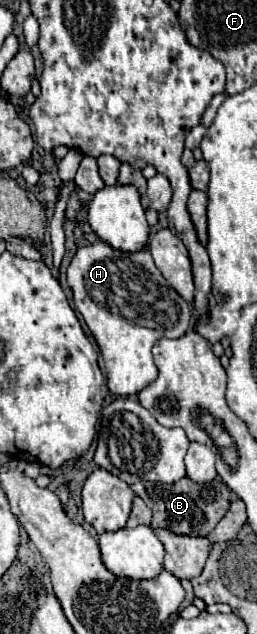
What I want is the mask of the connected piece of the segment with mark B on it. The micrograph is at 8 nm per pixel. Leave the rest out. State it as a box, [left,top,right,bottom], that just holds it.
[131,478,231,538]

